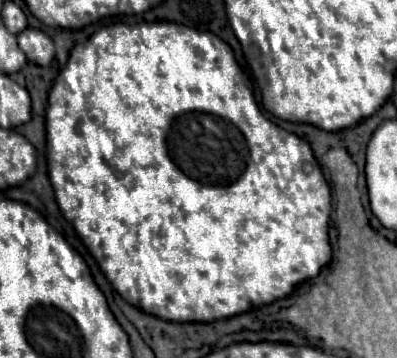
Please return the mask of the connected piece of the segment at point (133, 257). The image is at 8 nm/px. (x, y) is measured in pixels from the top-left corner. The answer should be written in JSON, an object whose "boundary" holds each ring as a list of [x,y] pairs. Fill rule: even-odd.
{"boundary":[[[157,21],[125,25],[115,23],[91,35],[83,45],[71,49],[65,69],[49,91],[47,107],[47,165],[49,181],[63,217],[83,233],[83,243],[99,263],[101,271],[117,293],[131,305],[165,321],[217,321],[241,315],[249,309],[269,305],[287,297],[295,285],[313,279],[331,261],[329,213],[331,189],[313,157],[311,147],[293,133],[273,125],[259,111],[247,75],[235,61],[233,49],[213,33],[199,33],[191,27]]]}

